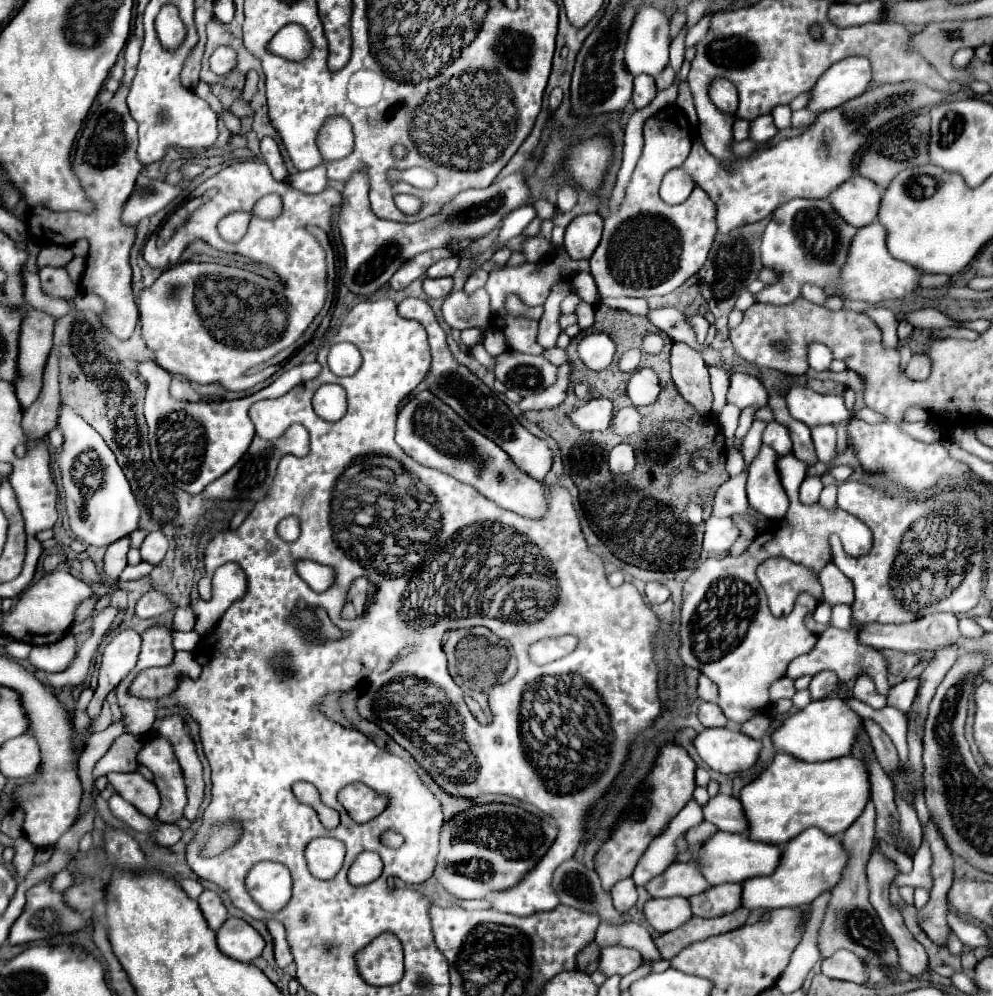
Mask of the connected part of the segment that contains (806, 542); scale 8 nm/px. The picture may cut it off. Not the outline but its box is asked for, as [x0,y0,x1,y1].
[678,453,872,723]

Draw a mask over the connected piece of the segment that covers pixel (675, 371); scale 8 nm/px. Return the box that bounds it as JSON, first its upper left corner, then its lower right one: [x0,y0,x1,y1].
[670,343,712,413]

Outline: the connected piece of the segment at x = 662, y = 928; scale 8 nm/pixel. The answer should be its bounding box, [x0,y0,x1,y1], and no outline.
[644,897,692,933]

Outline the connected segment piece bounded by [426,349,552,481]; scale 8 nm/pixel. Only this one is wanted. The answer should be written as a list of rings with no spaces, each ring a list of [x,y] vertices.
[[[432,349],[432,363],[430,371],[426,375],[426,389],[440,397],[448,407],[452,407],[468,425],[476,427],[484,437],[496,441],[514,461],[514,465],[522,471],[528,473],[528,477],[542,481],[544,475],[548,473],[552,465],[552,451],[548,449],[546,441],[530,435],[512,415],[512,411],[506,407],[506,403],[490,389],[486,387],[474,373],[470,373],[464,365],[460,365],[450,349]]]

